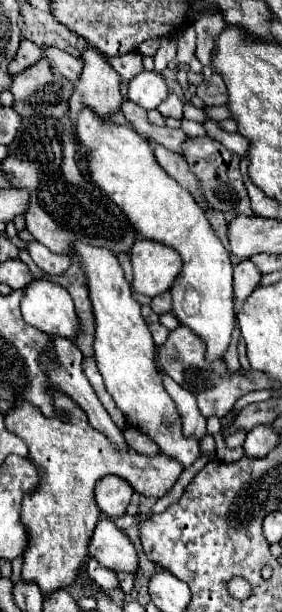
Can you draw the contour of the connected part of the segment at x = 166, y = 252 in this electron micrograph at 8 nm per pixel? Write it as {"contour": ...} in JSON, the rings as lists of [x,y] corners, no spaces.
{"contour":[[[138,239],[134,243],[130,259],[134,267],[132,287],[148,297],[168,291],[170,283],[178,279],[178,271],[182,269],[178,251],[170,251],[170,247],[162,247],[162,243],[150,243],[148,239]]]}

